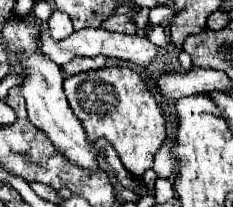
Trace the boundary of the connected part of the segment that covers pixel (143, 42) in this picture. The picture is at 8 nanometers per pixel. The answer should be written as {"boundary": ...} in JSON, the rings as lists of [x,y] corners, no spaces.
{"boundary":[[[91,27],[91,29],[83,29],[83,31],[75,31],[71,37],[63,39],[63,41],[55,41],[47,31],[43,31],[41,35],[41,53],[47,53],[47,57],[53,63],[59,63],[61,67],[65,63],[69,63],[75,57],[95,57],[95,55],[105,55],[105,57],[113,57],[113,59],[123,59],[123,61],[131,61],[137,65],[147,67],[149,63],[155,61],[157,57],[157,45],[153,45],[147,37],[137,37],[137,35],[123,35],[123,33],[109,33],[101,27]]]}

